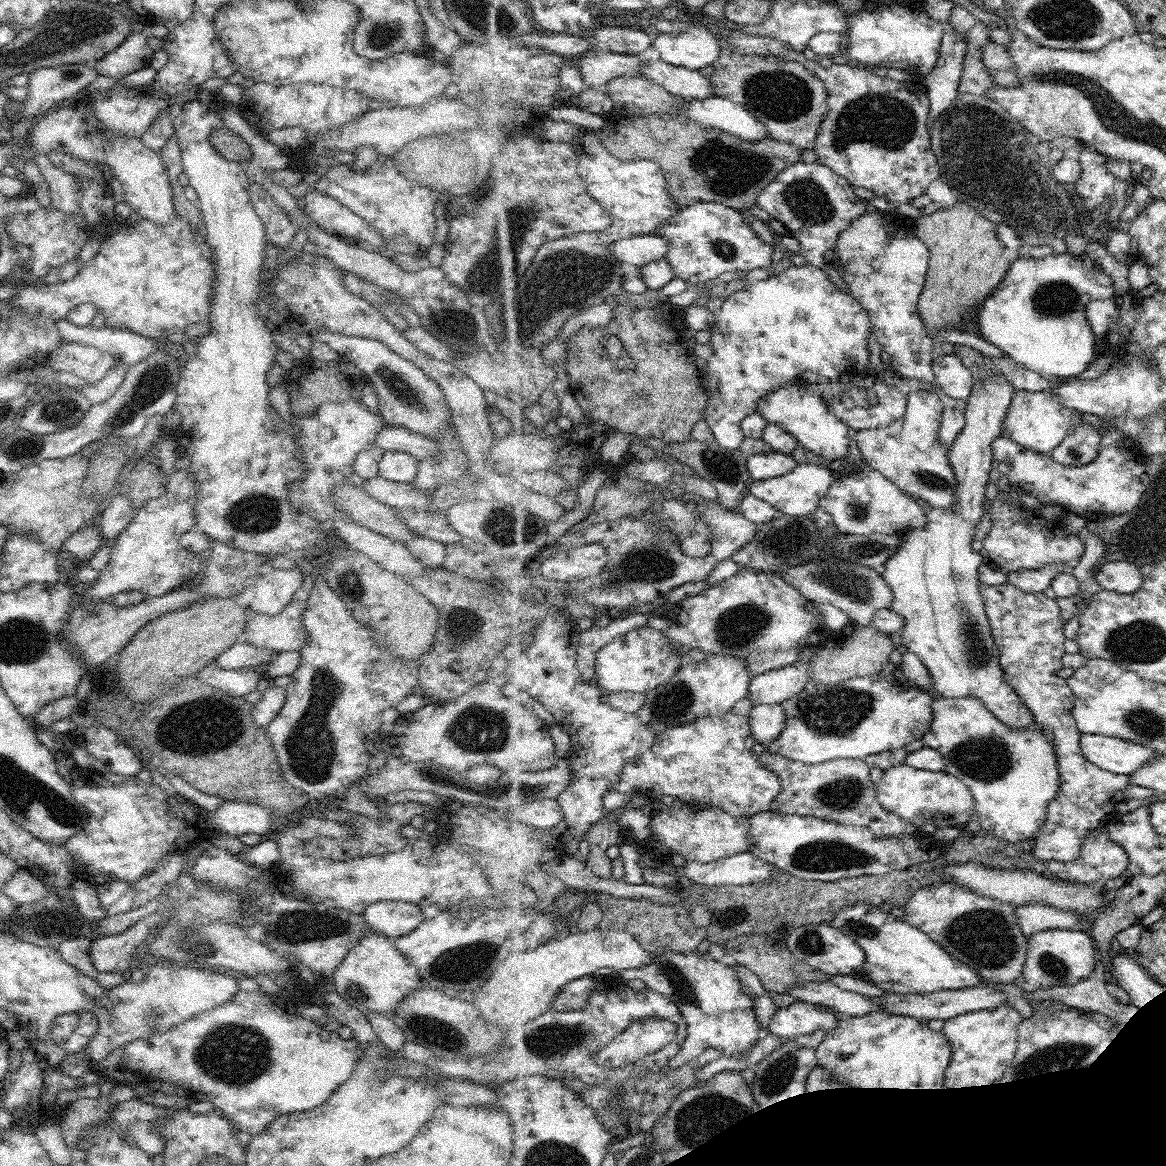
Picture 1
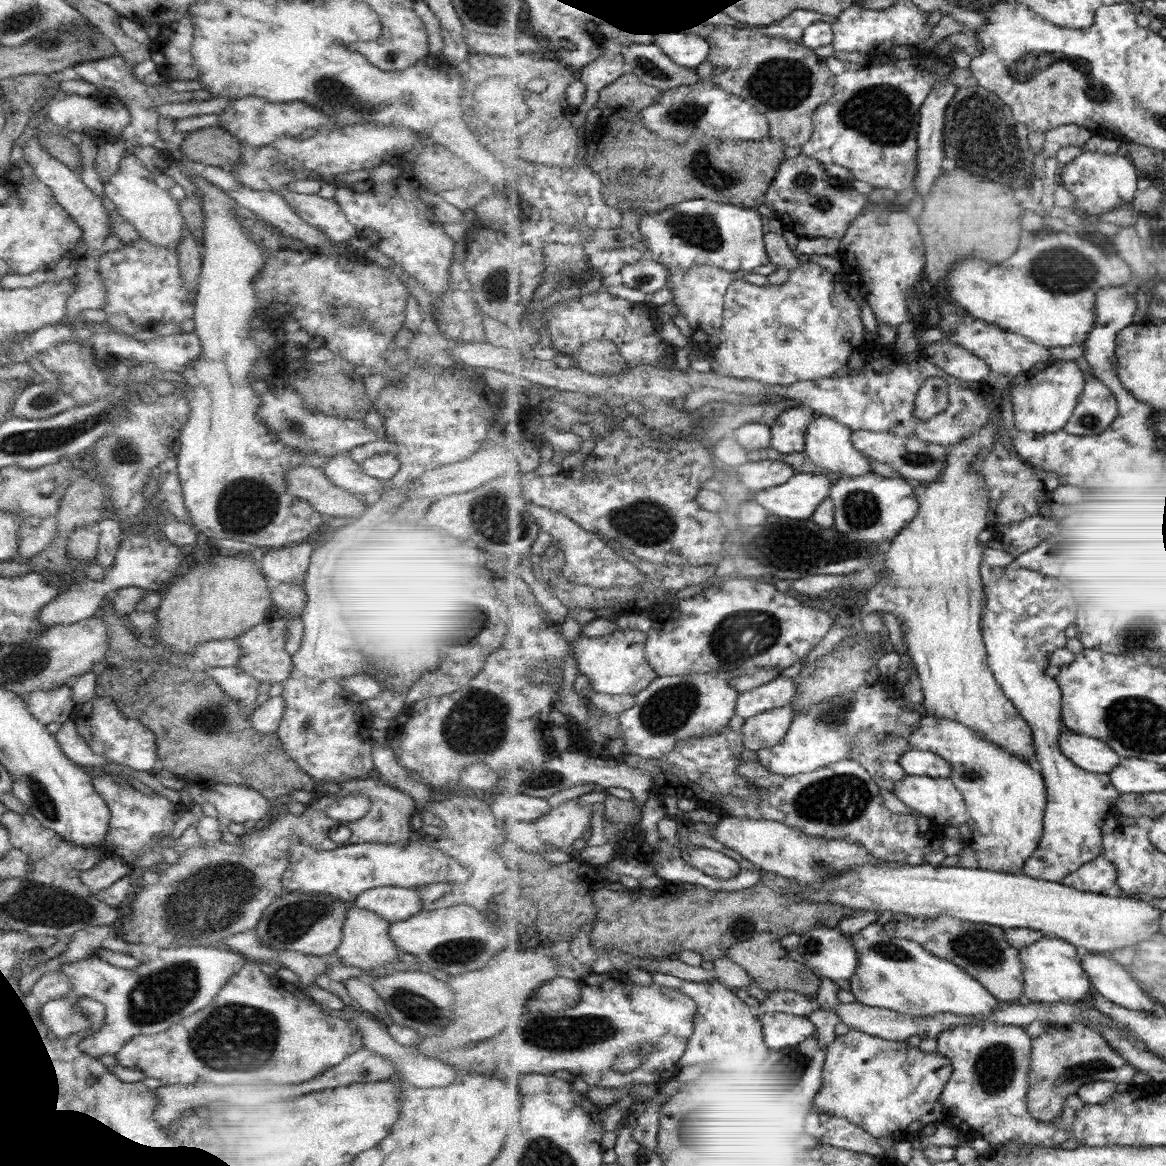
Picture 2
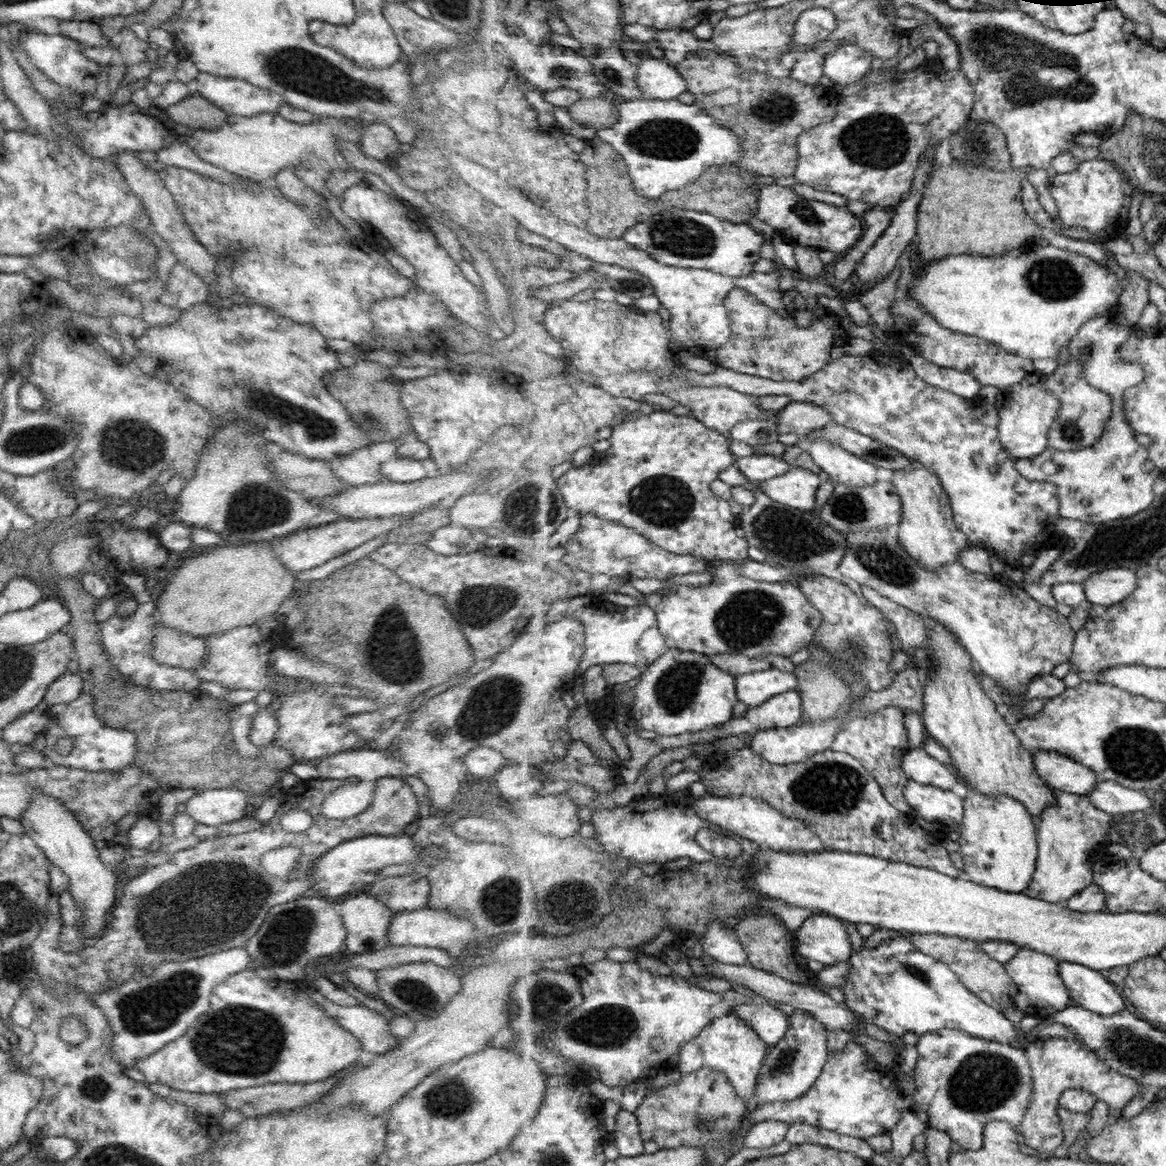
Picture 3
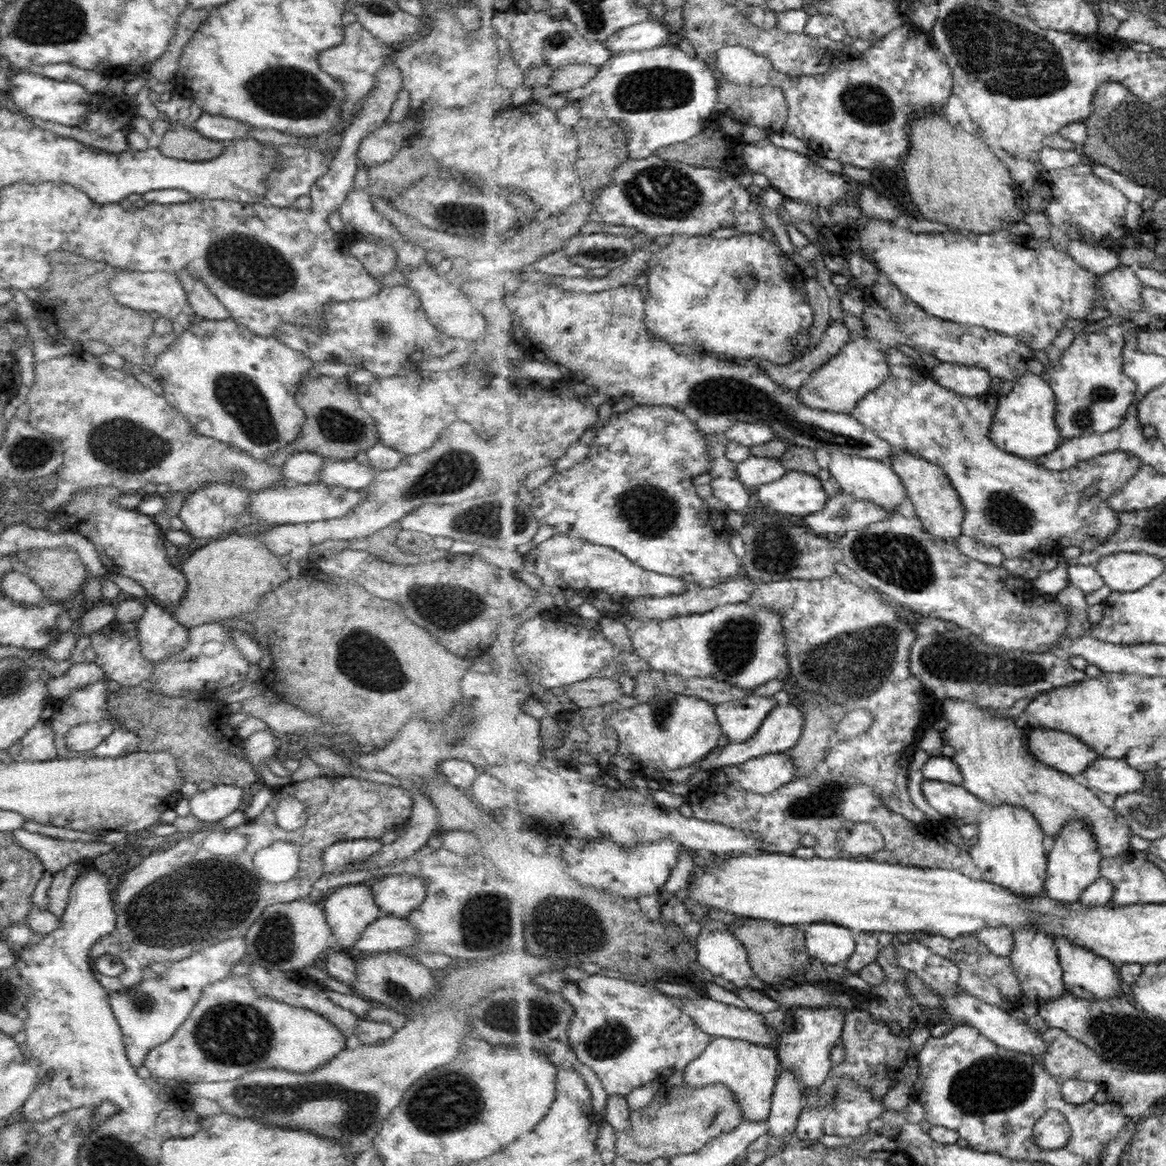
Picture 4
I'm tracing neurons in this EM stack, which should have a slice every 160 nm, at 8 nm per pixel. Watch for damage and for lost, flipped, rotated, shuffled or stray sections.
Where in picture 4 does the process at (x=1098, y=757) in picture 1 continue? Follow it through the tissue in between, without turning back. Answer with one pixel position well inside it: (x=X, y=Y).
(x=1062, y=750)

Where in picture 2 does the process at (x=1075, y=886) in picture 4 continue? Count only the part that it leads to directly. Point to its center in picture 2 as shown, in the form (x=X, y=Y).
(x=1027, y=616)

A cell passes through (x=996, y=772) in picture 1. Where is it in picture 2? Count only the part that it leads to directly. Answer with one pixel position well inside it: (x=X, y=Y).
(x=1006, y=799)

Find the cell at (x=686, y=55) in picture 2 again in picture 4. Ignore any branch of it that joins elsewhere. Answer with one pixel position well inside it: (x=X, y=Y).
(x=651, y=33)

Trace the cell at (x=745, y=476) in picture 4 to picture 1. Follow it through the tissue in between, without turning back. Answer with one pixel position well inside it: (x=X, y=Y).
(x=774, y=464)

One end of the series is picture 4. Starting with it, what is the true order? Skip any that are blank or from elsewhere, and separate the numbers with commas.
4, 3, 2, 1

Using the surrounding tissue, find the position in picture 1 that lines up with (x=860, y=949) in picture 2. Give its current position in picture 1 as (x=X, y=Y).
(x=859, y=936)

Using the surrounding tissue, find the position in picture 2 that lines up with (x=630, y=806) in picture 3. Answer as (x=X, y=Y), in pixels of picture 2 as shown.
(x=618, y=832)

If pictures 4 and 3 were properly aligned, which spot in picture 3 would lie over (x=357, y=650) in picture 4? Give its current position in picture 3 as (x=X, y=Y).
(x=381, y=645)

